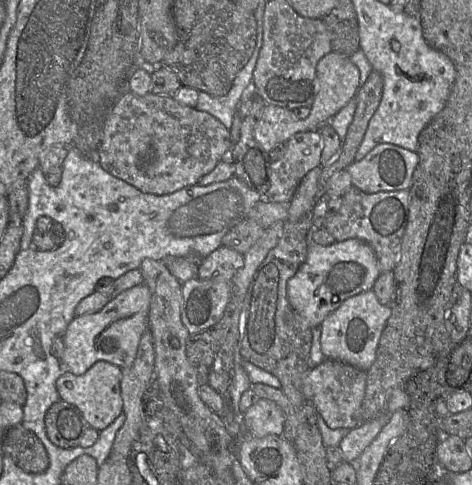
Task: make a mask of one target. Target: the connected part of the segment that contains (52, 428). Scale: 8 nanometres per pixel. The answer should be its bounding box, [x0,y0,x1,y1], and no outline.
[44,399,90,448]

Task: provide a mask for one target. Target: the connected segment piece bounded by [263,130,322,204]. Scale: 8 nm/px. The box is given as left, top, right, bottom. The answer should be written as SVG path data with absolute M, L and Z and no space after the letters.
M319 130L297 133L287 141L287 150L278 161L271 163L271 183L263 199L269 202L289 203L301 180L312 169L321 166L322 136Z

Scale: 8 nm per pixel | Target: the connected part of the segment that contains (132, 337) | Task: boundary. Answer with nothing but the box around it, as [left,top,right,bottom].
[59,283,150,375]

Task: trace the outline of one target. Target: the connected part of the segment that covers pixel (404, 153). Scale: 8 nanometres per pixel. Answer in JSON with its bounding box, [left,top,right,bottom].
[346,143,417,193]

